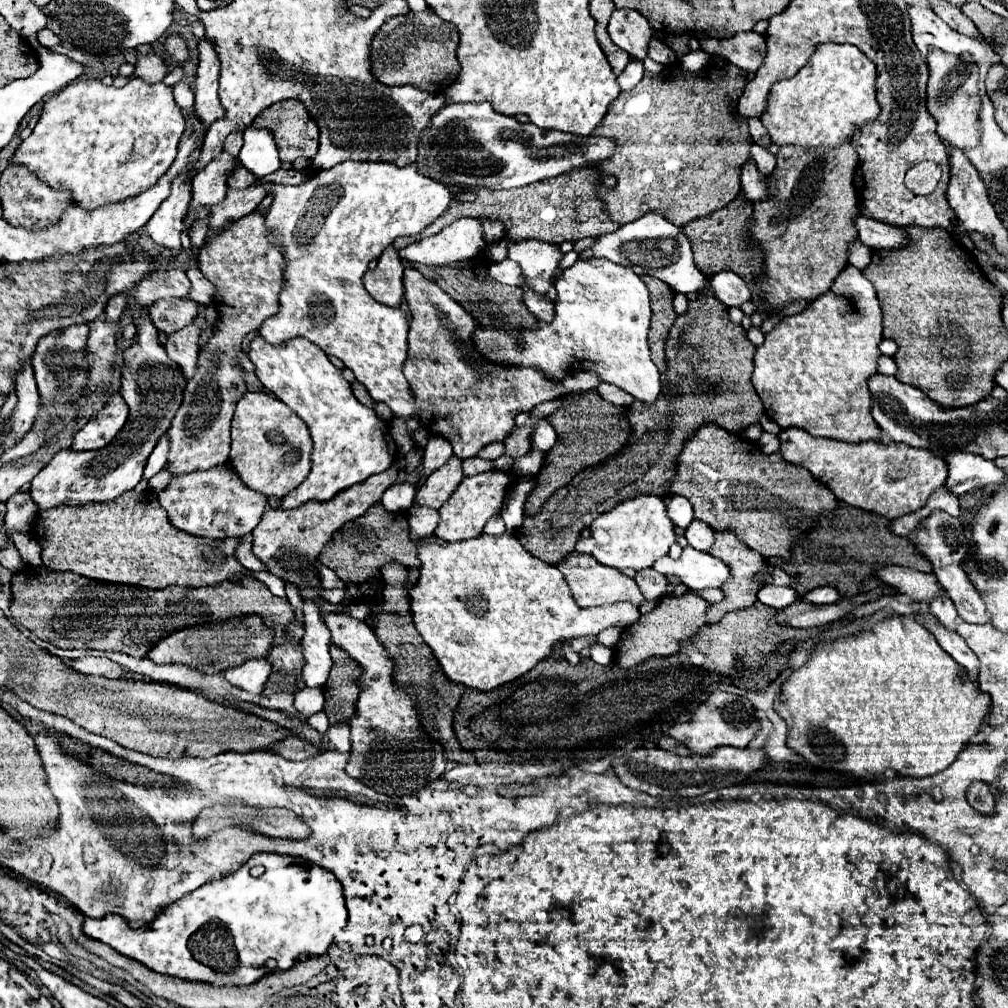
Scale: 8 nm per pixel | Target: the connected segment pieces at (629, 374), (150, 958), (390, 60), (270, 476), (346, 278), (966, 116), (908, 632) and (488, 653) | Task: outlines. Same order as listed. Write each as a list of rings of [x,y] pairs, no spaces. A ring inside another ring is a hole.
[[[579,258],[569,270],[565,270],[557,278],[555,286],[557,286],[555,318],[551,324],[539,322],[537,330],[523,330],[519,334],[509,334],[499,328],[479,326],[475,334],[477,352],[487,356],[491,362],[509,362],[509,364],[521,364],[529,368],[541,368],[547,376],[555,376],[555,378],[559,378],[565,368],[589,370],[599,374],[601,382],[609,382],[623,388],[637,402],[653,402],[661,390],[661,380],[659,380],[661,374],[649,358],[647,334],[649,334],[649,322],[651,322],[651,306],[649,306],[649,290],[643,284],[643,280],[629,268],[615,264],[611,260]]]
[[[253,854],[253,858],[249,858],[239,870],[231,872],[231,874],[225,874],[223,878],[219,880],[211,880],[203,886],[199,886],[197,890],[185,894],[181,900],[169,904],[167,908],[161,910],[161,914],[157,914],[157,918],[153,920],[151,924],[151,930],[143,930],[141,936],[133,936],[127,940],[133,940],[133,942],[125,942],[125,944],[111,944],[115,950],[119,950],[121,954],[125,956],[131,956],[139,962],[143,962],[145,966],[149,966],[151,970],[155,972],[161,972],[161,974],[167,974],[167,976],[177,976],[177,978],[185,978],[185,980],[207,980],[211,978],[213,984],[221,986],[221,984],[235,984],[235,986],[245,986],[245,984],[251,984],[255,980],[259,980],[263,974],[267,972],[273,972],[273,970],[287,970],[293,966],[295,960],[299,960],[301,956],[321,956],[327,952],[327,948],[331,946],[335,934],[339,930],[343,930],[347,922],[347,908],[345,908],[345,896],[343,896],[343,888],[339,886],[337,878],[331,874],[331,870],[323,870],[321,866],[315,866],[313,862],[303,862],[303,860],[297,860],[297,858],[291,858],[291,856],[281,856],[281,854]],[[253,866],[263,866],[263,874],[257,876],[257,878],[249,878],[249,870]]]
[[[433,10],[409,12],[405,16],[393,16],[371,40],[371,70],[373,76],[385,74],[387,86],[411,84],[423,92],[445,94],[445,90],[459,76],[457,62],[459,32],[451,22],[441,20]]]
[[[245,392],[233,414],[231,440],[229,462],[253,490],[265,496],[285,498],[307,480],[311,470],[311,434],[307,434],[303,420],[285,402],[263,392]]]
[[[351,160],[329,170],[317,170],[309,182],[299,186],[271,182],[269,194],[273,196],[273,204],[265,222],[271,230],[271,242],[285,252],[285,278],[279,296],[279,312],[263,322],[259,334],[271,344],[283,344],[297,336],[309,338],[323,352],[341,358],[345,366],[353,370],[355,378],[365,384],[375,402],[385,402],[393,410],[393,416],[407,418],[409,434],[419,430],[421,424],[415,418],[415,402],[403,376],[409,318],[401,308],[375,302],[363,286],[363,274],[369,270],[369,262],[379,258],[395,238],[421,234],[439,218],[453,200],[453,194],[441,182],[419,172],[415,164],[399,168],[389,162]]]
[[[931,48],[927,56],[929,82],[927,82],[927,108],[937,120],[937,134],[943,142],[961,150],[979,144],[979,72],[969,56],[953,56],[939,48]]]
[[[899,614],[877,622],[871,630],[861,630],[853,636],[817,644],[809,652],[807,662],[801,668],[793,670],[793,674],[781,684],[781,694],[775,700],[775,712],[787,722],[787,728],[789,728],[789,734],[787,734],[789,748],[803,754],[811,766],[817,766],[823,770],[855,774],[857,778],[865,778],[863,774],[881,774],[889,768],[893,768],[895,772],[903,774],[903,776],[933,776],[933,774],[945,770],[957,758],[961,748],[967,746],[969,740],[979,732],[981,724],[987,718],[989,706],[991,706],[991,696],[983,694],[981,688],[977,686],[977,682],[971,682],[971,678],[965,680],[963,668],[935,642],[935,636],[925,626],[921,626],[913,616],[899,616]]]
[[[419,504],[411,506],[409,528],[411,538],[419,550],[421,568],[419,580],[409,590],[409,596],[415,628],[419,630],[427,646],[431,646],[445,676],[453,682],[465,684],[467,688],[493,690],[529,672],[537,662],[541,662],[549,654],[553,646],[557,646],[563,640],[591,634],[597,636],[601,630],[609,626],[627,628],[641,618],[639,606],[631,602],[615,602],[597,608],[579,608],[571,598],[571,590],[567,588],[561,570],[557,570],[555,564],[541,562],[533,554],[527,554],[517,536],[511,532],[503,532],[499,536],[481,534],[475,540],[455,544],[449,542],[437,544],[431,540],[437,524],[439,510]]]

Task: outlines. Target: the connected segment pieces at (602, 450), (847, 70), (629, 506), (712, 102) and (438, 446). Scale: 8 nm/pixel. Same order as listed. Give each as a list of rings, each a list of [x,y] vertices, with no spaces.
[[[591,392],[563,394],[559,398],[563,400],[561,406],[551,416],[547,416],[547,420],[555,428],[559,440],[547,452],[547,466],[543,466],[541,474],[537,476],[539,486],[535,488],[535,494],[529,496],[529,500],[525,502],[525,514],[539,512],[545,506],[547,498],[551,498],[551,494],[557,488],[567,484],[583,468],[593,466],[593,464],[601,462],[603,458],[615,454],[629,438],[629,432],[619,426],[619,424],[627,424],[625,408],[621,408],[621,406],[617,408],[617,406],[609,404],[607,400],[603,400],[599,394],[591,394]]]
[[[821,44],[793,78],[781,80],[771,88],[767,112],[761,116],[761,122],[779,146],[839,146],[879,116],[875,78],[875,64],[859,48],[851,44]]]
[[[643,494],[633,500],[625,500],[615,506],[611,512],[599,516],[591,524],[591,538],[581,540],[575,546],[577,554],[593,554],[601,564],[611,568],[631,568],[645,570],[653,562],[669,552],[669,546],[675,542],[675,526],[669,522],[665,504],[659,496]]]
[[[725,62],[725,66],[707,64],[699,72],[685,76],[681,64],[667,64],[657,76],[645,74],[645,78],[629,92],[621,92],[619,98],[609,106],[603,122],[591,132],[595,136],[611,138],[617,146],[615,154],[597,166],[599,174],[615,176],[617,184],[613,188],[597,186],[597,194],[605,204],[611,220],[619,226],[635,222],[639,214],[659,212],[677,228],[683,228],[691,220],[707,218],[713,210],[721,210],[735,196],[739,196],[739,174],[743,164],[751,160],[751,134],[747,126],[747,116],[735,110],[735,102],[745,90],[749,72]]]
[[[431,434],[431,442],[427,444],[427,448],[423,452],[423,476],[427,478],[431,472],[435,472],[439,466],[443,466],[443,462],[447,462],[451,458],[455,458],[451,444],[445,438]]]

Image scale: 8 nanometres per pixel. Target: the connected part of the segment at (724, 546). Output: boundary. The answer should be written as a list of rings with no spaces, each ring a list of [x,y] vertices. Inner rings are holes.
[[[715,532],[715,544],[707,552],[713,554],[715,558],[721,558],[727,564],[727,568],[731,570],[731,582],[727,582],[727,586],[721,586],[723,600],[711,604],[705,614],[705,622],[715,624],[715,622],[721,622],[721,618],[725,614],[729,614],[733,610],[745,610],[757,602],[759,582],[755,582],[755,574],[759,574],[759,570],[763,570],[767,566],[767,560],[763,556],[759,556],[757,550],[747,548],[747,544],[741,542],[733,532]]]

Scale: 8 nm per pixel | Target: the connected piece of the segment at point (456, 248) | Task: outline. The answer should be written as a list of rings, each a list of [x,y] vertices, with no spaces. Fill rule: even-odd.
[[[459,218],[445,226],[439,234],[401,248],[399,254],[409,262],[447,266],[479,254],[487,246],[487,242],[481,238],[481,232],[483,222],[479,222],[479,218]]]

